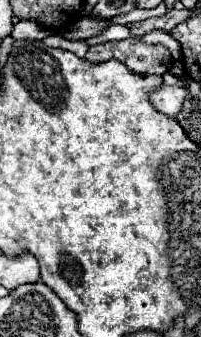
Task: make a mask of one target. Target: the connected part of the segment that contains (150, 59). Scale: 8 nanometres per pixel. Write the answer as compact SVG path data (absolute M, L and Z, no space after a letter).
M136 38L120 40L120 42L104 42L90 46L84 60L90 64L100 64L106 60L120 60L134 74L158 74L170 70L173 59L168 49L162 45L146 44Z

